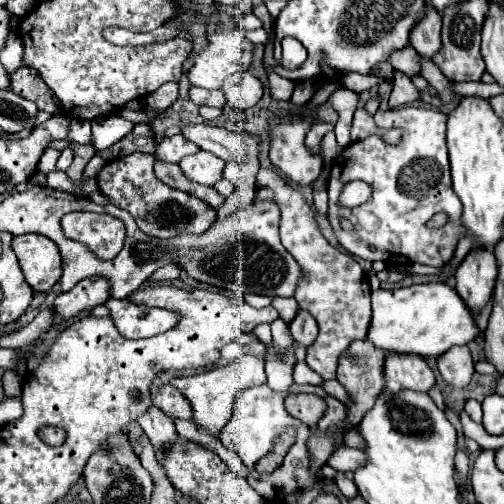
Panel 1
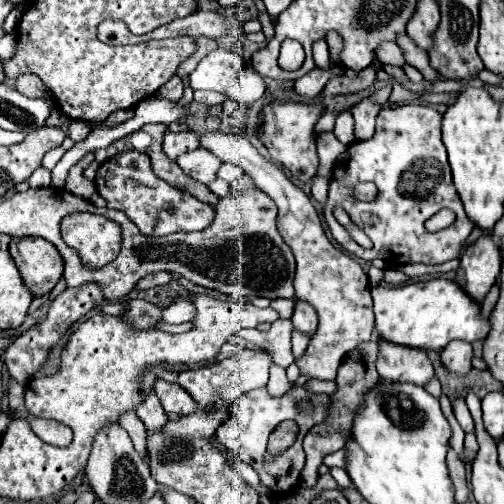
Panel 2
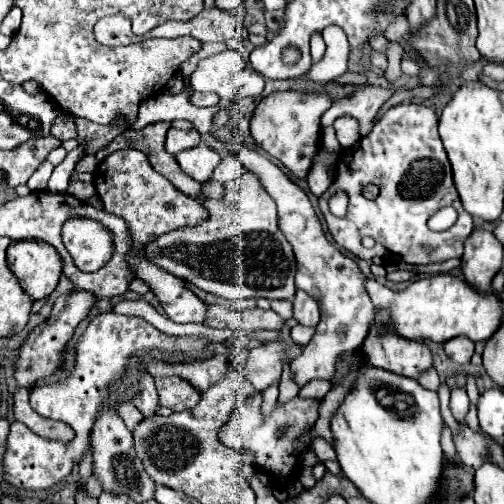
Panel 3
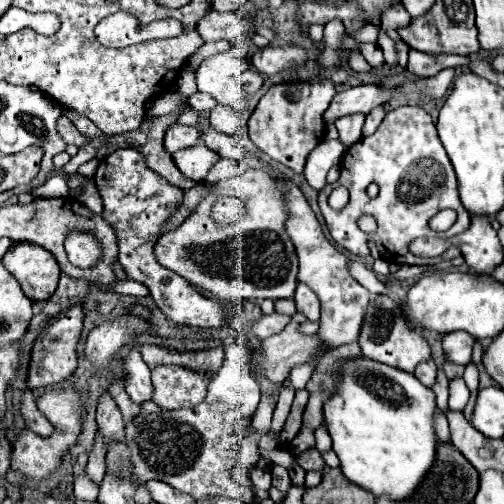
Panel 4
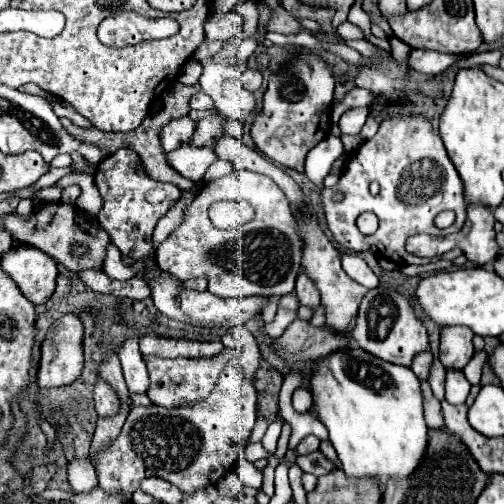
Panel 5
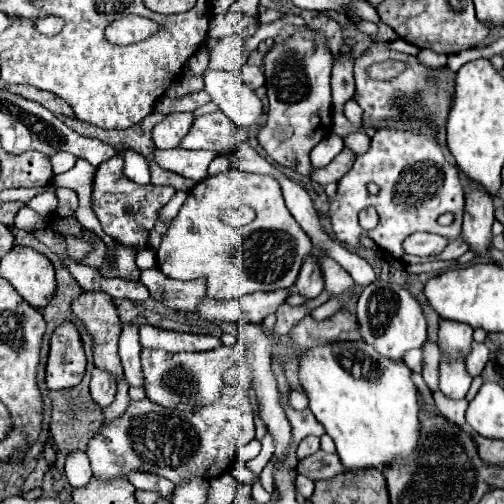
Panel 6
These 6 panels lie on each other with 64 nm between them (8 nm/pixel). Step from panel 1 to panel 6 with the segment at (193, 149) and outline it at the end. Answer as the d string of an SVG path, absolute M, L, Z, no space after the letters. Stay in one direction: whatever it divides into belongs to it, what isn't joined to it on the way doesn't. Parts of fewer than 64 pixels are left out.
M190 112L168 114L168 116L156 126L156 130L152 130L152 138L154 138L156 148L168 150L168 148L180 146L182 138L190 132L192 122L194 122L194 116L192 116Z

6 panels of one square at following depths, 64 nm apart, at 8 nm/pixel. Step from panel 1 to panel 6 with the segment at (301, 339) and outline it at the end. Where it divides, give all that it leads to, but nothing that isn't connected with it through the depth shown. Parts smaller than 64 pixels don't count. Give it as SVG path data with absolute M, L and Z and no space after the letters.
M310 256L302 264L300 274L298 274L298 280L296 280L294 286L296 286L298 294L304 296L306 300L316 298L324 290L324 282L320 280L320 268L316 268L316 256Z

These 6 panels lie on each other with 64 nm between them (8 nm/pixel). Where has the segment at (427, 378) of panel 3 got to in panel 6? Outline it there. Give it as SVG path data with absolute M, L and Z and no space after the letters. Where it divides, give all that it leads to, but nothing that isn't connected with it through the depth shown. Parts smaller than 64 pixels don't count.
M412 350L408 356L404 356L404 364L406 364L412 372L416 372L416 374L422 372L422 362L424 362L422 350Z

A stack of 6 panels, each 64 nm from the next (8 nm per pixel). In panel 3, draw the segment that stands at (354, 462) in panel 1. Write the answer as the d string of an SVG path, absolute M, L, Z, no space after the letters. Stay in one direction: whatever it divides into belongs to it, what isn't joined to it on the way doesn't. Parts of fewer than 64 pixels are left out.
M316 440L314 442L314 450L316 450L316 455L319 458L320 462L325 462L327 460L337 460L336 452L330 444L326 444L326 440Z

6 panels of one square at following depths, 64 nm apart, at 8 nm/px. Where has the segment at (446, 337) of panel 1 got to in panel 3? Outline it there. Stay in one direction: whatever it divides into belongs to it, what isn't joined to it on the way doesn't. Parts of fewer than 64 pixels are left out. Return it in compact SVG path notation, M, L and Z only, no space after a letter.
M448 274L414 280L408 288L400 292L386 288L374 278L366 278L366 288L372 298L372 304L378 310L386 310L390 314L394 332L406 340L432 340L438 344L444 344L456 336L466 336L472 342L488 340L496 332L502 318L500 296L494 296L492 292L480 296L480 292L472 292L464 284L464 280Z

